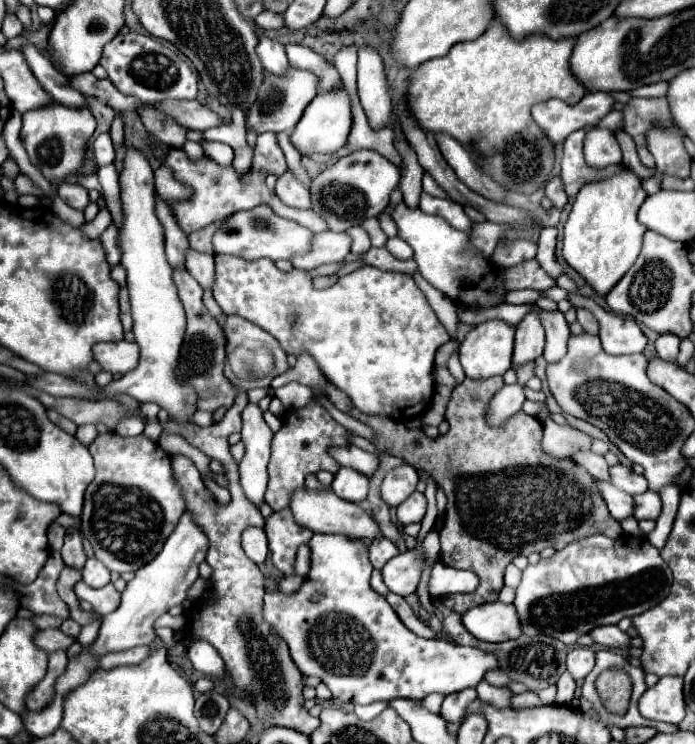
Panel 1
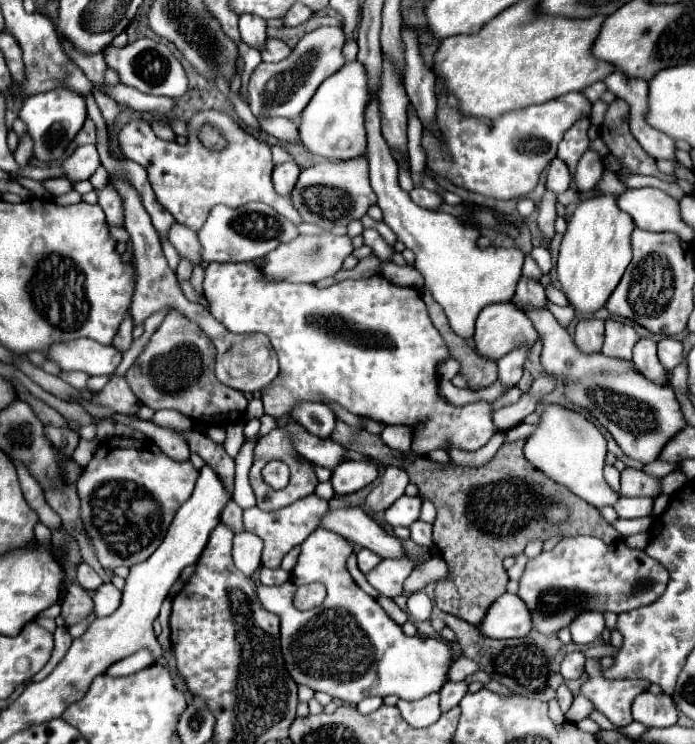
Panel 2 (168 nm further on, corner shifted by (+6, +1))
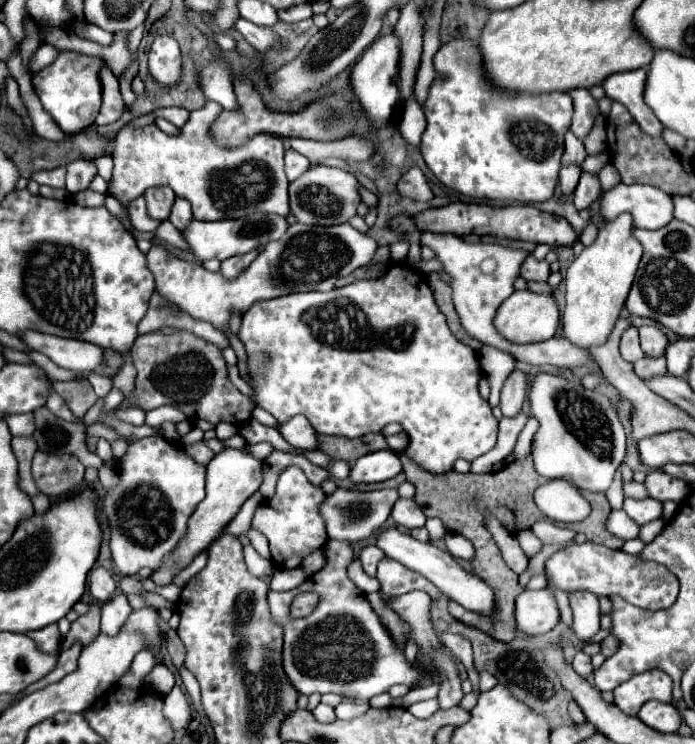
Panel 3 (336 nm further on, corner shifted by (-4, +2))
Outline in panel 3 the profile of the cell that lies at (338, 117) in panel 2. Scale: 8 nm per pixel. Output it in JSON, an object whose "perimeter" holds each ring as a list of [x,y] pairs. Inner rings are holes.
{"perimeter":[[[395,32],[377,38],[353,66],[351,86],[355,90],[357,100],[361,102],[363,110],[367,112],[369,120],[377,126],[381,122],[387,122],[393,116],[395,104],[399,102],[399,88],[395,88],[397,74],[399,74],[399,38],[395,36]]]}

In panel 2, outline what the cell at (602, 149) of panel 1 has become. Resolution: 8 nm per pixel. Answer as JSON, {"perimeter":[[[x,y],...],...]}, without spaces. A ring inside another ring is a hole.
{"perimeter":[[[587,149],[585,155],[581,155],[579,165],[577,165],[577,173],[575,173],[577,187],[583,191],[593,189],[601,181],[603,171],[605,171],[605,165],[603,165],[601,155],[593,149]]]}

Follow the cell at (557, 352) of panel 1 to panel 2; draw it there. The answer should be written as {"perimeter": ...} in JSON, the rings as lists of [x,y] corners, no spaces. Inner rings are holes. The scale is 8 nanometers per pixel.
{"perimeter":[[[521,277],[517,291],[515,291],[515,297],[511,301],[521,311],[525,311],[525,309],[547,309],[547,303],[549,303],[541,283],[531,281],[527,277]]]}

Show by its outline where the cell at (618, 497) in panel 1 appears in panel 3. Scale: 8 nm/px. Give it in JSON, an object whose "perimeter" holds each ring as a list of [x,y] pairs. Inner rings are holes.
{"perimeter":[[[537,374],[529,382],[531,416],[539,422],[533,436],[535,470],[545,478],[563,478],[581,490],[605,492],[625,458],[625,430],[611,400],[583,388],[581,382],[555,374]]]}

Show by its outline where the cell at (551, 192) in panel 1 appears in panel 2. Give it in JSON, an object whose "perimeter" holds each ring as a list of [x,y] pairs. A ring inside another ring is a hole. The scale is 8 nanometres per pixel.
{"perimeter":[[[553,159],[549,169],[547,169],[547,177],[545,177],[545,187],[547,191],[553,191],[555,195],[565,193],[569,187],[569,169],[563,161]]]}

